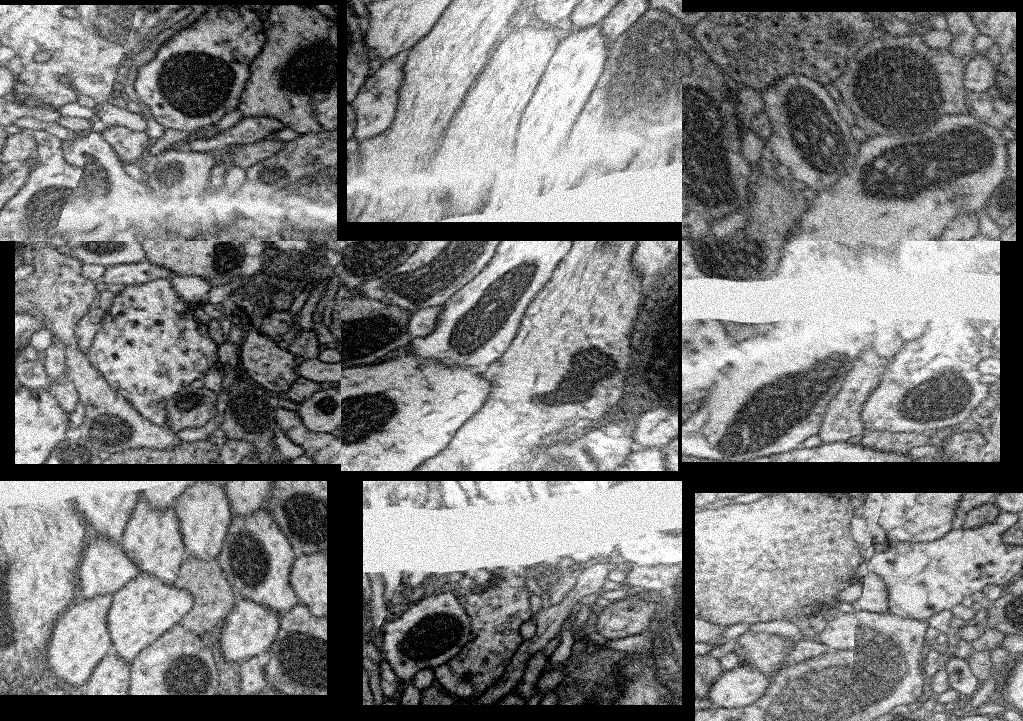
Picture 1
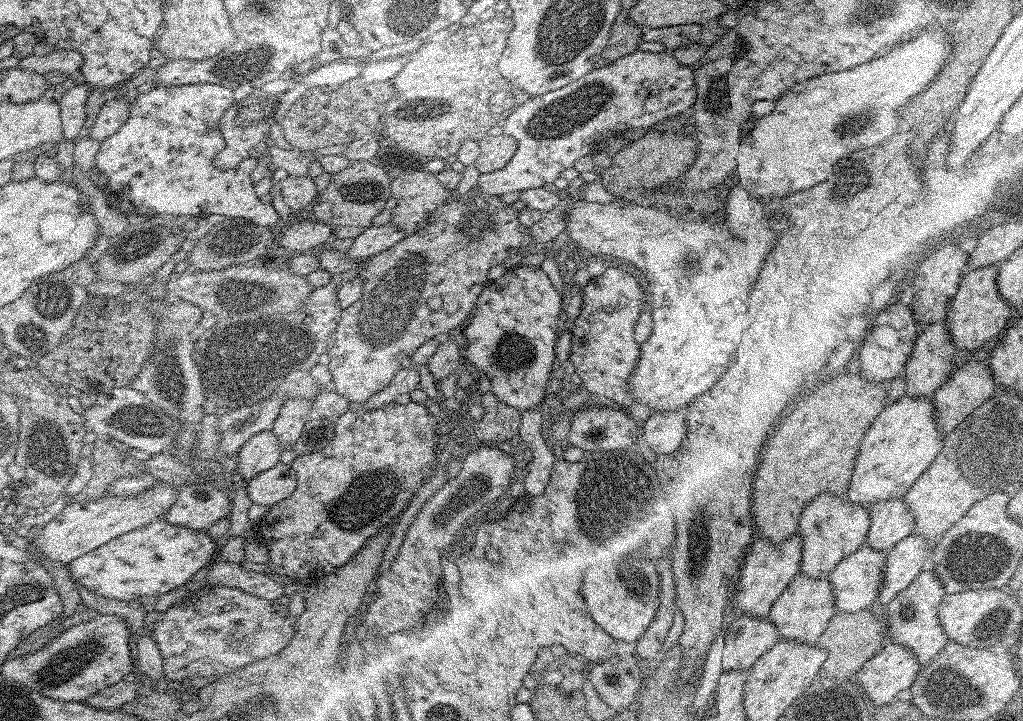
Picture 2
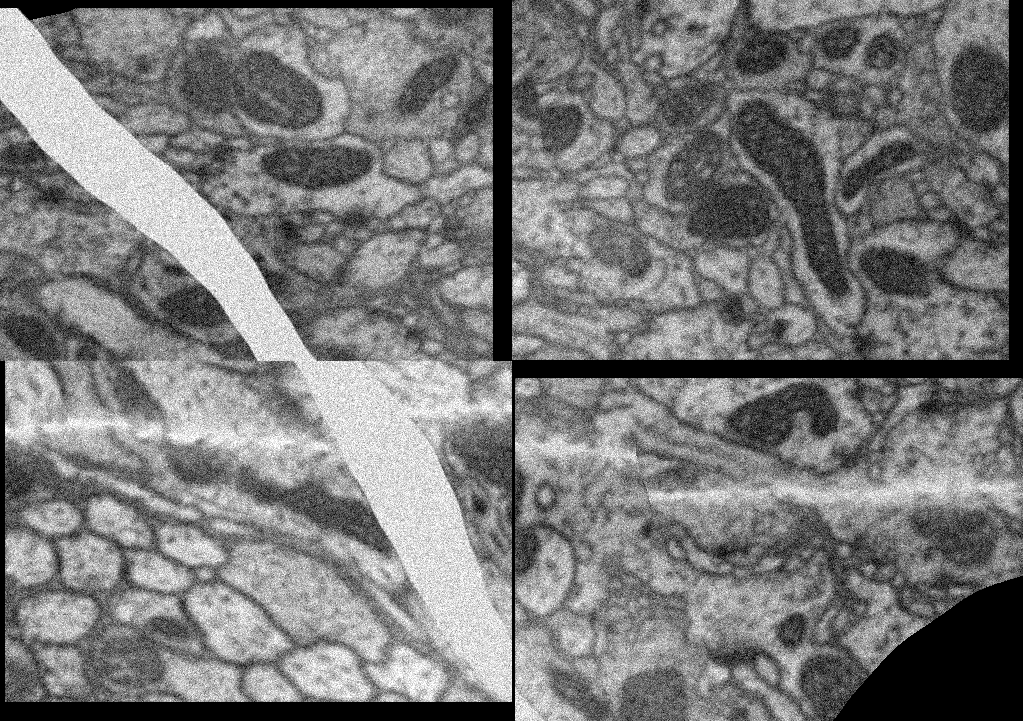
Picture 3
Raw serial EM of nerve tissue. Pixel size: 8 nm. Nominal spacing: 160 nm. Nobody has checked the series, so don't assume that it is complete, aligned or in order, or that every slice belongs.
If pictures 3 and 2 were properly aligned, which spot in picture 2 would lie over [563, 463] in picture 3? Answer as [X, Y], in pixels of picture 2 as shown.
[523, 519]

